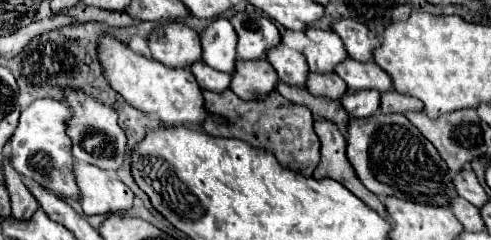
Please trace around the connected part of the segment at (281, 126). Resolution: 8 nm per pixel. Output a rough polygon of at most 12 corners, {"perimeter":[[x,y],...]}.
{"perimeter":[[203,90],[211,134],[245,140],[303,176],[321,144],[307,108],[279,92],[241,100]]}

